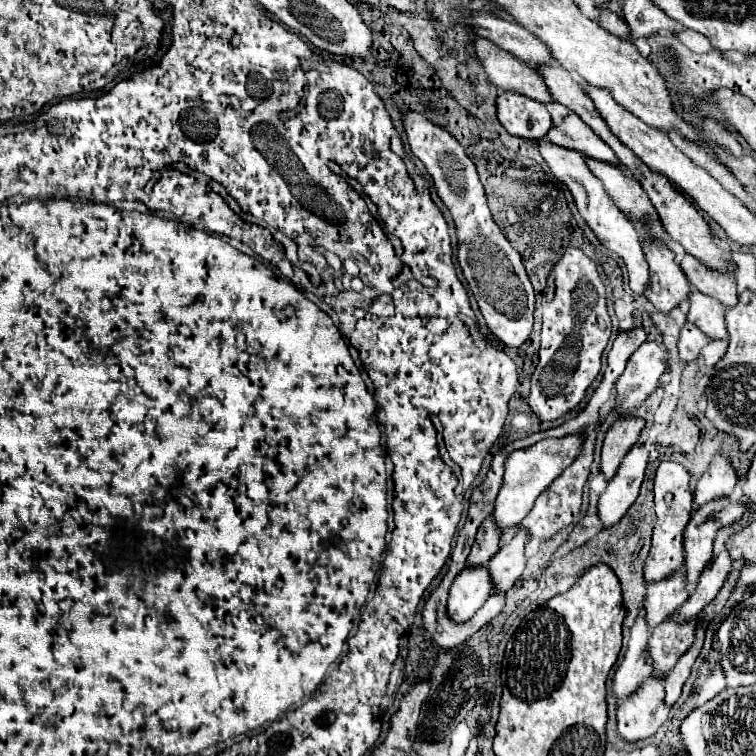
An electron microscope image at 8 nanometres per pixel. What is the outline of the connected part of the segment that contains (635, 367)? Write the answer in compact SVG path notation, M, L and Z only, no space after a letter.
M644 341L642 347L628 359L622 377L616 381L616 401L622 411L640 407L646 397L658 387L662 373L668 369L666 351L656 341Z

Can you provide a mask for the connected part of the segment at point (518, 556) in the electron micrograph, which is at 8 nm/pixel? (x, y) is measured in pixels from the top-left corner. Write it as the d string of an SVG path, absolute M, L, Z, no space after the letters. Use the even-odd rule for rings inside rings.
M518 531L514 539L506 547L502 547L488 563L488 573L496 593L506 593L520 579L526 567L526 559L524 559L526 541L528 541L528 533Z

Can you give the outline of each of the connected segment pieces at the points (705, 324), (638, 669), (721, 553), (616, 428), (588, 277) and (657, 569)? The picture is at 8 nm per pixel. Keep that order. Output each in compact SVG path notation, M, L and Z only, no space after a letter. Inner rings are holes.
M692 291L688 297L690 297L688 321L700 327L710 339L724 339L726 337L726 323L724 323L726 307L714 297L708 297L700 291Z
M642 615L636 617L630 629L628 651L614 677L614 693L618 699L626 699L644 679L652 675L652 657L646 651L650 639L650 627Z
M732 523L728 527L722 527L720 533L714 539L714 553L712 553L712 563L708 567L704 567L704 571L700 573L700 579L696 583L696 589L692 591L692 595L686 599L684 605L678 607L678 617L680 621L684 619L694 619L700 615L700 611L716 597L716 593L720 591L720 587L724 585L730 569L732 569L732 557L726 551L726 541L732 533L736 533L740 525Z
M622 415L606 431L606 437L602 443L602 463L600 463L600 469L606 475L606 479L614 477L620 461L624 459L626 451L638 441L642 429L644 429L642 417Z
M570 247L552 269L554 297L544 303L540 363L532 375L528 405L542 421L556 421L576 409L586 389L600 373L602 351L610 339L612 323L606 309L606 287L596 263L580 249Z
M676 461L660 463L654 477L654 503L656 503L656 527L652 535L650 557L644 565L644 577L652 581L660 581L668 577L672 571L684 569L684 543L682 533L692 513L692 487L690 473Z

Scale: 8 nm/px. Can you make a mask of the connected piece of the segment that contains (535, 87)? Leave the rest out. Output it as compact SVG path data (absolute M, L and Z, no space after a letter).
M474 37L474 41L476 41L476 55L484 65L488 79L498 89L520 93L544 105L554 101L538 69L516 59L512 53L500 49L496 43L490 43L488 39Z

